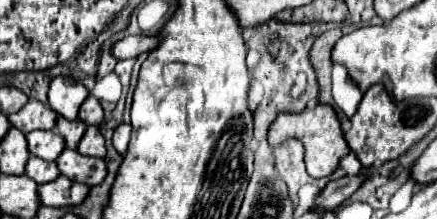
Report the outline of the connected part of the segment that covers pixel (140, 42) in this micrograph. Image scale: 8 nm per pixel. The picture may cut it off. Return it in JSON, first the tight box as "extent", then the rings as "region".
{"extent":[111,36,157,60],"region":[[[127,36],[117,40],[111,46],[111,54],[117,60],[125,60],[125,58],[137,58],[141,52],[149,52],[157,46],[157,36]]]}

